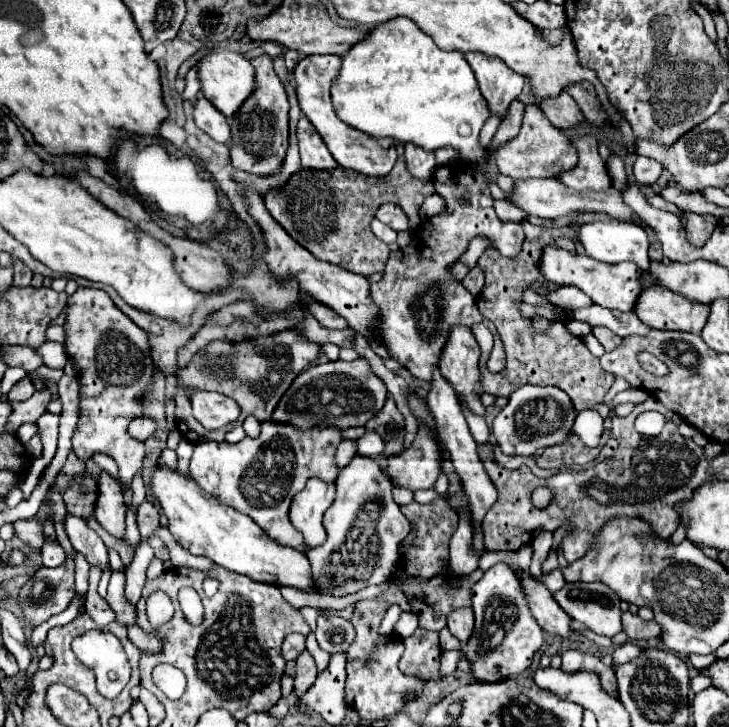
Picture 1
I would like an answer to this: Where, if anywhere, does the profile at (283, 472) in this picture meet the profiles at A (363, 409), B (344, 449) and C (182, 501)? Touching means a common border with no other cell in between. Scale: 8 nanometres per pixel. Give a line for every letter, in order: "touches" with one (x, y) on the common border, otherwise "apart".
A: touches (305, 429)
B: touches (335, 457)
C: touches (243, 513)

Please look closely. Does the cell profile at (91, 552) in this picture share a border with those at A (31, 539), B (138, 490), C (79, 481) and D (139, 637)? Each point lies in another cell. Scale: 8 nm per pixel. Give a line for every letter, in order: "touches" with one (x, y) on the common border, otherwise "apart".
A: apart
B: apart
C: touches (77, 516)
D: apart

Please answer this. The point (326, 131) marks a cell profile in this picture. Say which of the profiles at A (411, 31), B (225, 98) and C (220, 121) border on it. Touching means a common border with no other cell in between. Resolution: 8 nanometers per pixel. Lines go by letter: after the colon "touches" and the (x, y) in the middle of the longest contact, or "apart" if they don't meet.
A: touches (336, 112)
B: apart
C: apart

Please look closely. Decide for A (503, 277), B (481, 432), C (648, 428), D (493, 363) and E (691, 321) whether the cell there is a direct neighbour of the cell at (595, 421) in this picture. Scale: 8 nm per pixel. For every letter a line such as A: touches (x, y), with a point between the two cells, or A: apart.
A: touches (585, 409)
B: apart
C: apart
D: apart
E: apart

